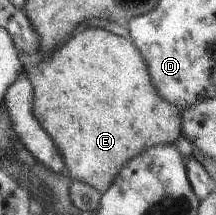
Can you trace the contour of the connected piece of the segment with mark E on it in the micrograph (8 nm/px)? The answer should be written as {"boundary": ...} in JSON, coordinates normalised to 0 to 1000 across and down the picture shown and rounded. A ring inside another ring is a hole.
{"boundary":[[[472,126],[398,130],[398,140],[361,149],[361,158],[343,158],[324,177],[315,172],[278,223],[250,223],[157,326],[139,326],[120,344],[148,409],[144,530],[190,600],[245,656],[245,670],[264,679],[264,698],[278,707],[301,767],[306,814],[324,833],[347,828],[426,865],[463,902],[500,879],[500,865],[509,865],[519,837],[546,814],[569,767],[588,763],[625,721],[639,721],[657,698],[685,693],[708,674],[787,674],[838,628],[829,512],[722,433],[694,367],[694,344],[685,340],[681,288],[662,270],[662,251],[611,209],[593,172],[560,177],[509,149],[491,149]]]}

